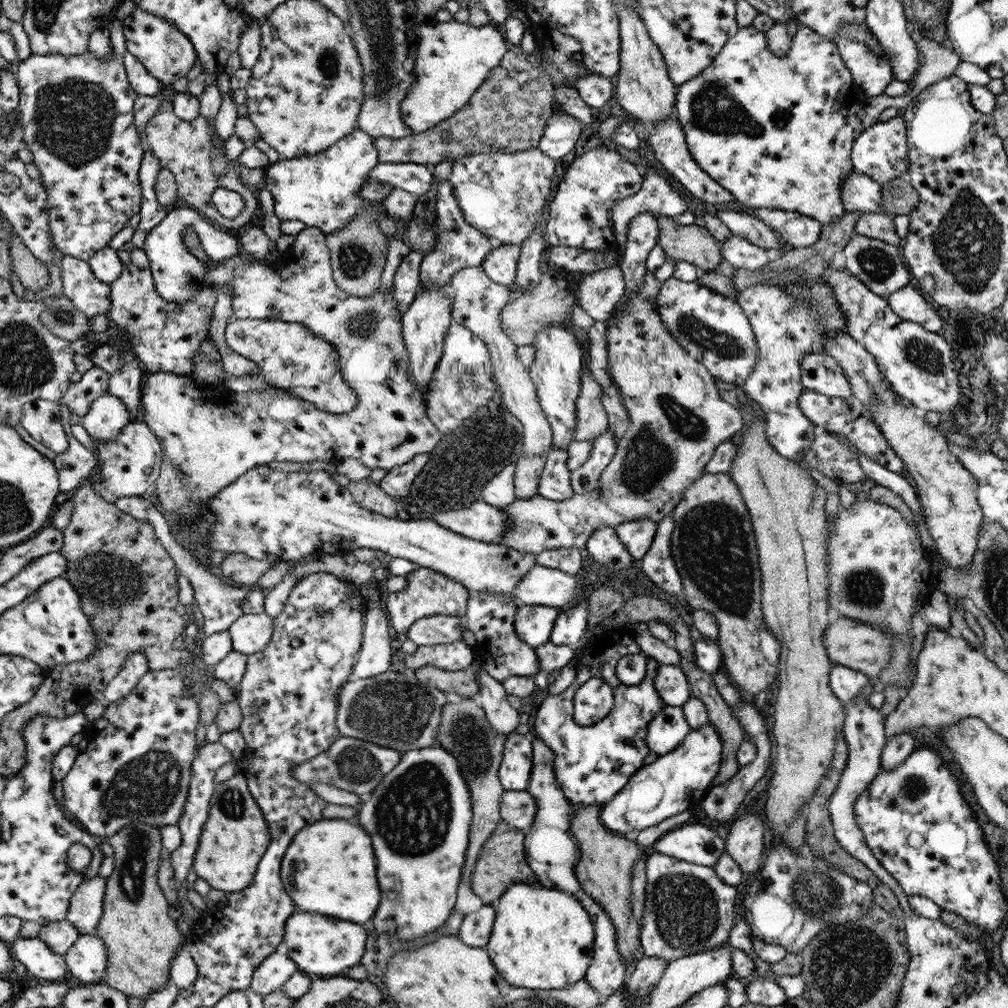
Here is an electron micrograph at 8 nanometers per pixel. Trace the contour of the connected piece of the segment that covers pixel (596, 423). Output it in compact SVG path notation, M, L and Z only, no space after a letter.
M590 372L581 374L581 388L576 399L575 441L594 441L609 428L609 418L602 404L602 386Z

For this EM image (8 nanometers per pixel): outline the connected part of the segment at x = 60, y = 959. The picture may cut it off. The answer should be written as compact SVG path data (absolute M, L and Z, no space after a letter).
M21 936L14 944L8 946L21 972L35 975L43 983L71 979L66 957L55 953L38 937Z

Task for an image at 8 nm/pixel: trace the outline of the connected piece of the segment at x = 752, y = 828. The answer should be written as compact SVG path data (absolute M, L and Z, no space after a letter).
M752 810L746 812L739 819L733 821L732 826L729 828L727 840L725 844L725 852L732 856L732 860L740 866L743 874L752 874L759 870L764 858L764 822L758 812Z

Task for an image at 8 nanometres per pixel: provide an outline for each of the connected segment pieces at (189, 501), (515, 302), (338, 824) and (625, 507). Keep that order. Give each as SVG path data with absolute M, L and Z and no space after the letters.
M186 227L182 232L182 237L184 238L184 245L200 260L204 260L206 263L206 278L203 278L203 284L206 287L212 288L214 291L220 289L221 285L226 285L226 287L232 289L232 319L278 319L288 322L298 322L302 325L308 327L310 331L316 333L318 337L324 337L326 341L334 343L334 347L338 349L338 365L340 365L340 373L344 380L358 395L358 406L352 408L350 412L344 414L336 413L327 413L321 409L317 409L315 405L311 402L306 402L306 400L301 399L300 397L291 394L291 393L274 393L271 391L271 388L268 390L254 390L252 392L232 392L229 389L226 390L226 393L222 394L222 401L225 402L224 410L206 410L206 390L200 390L196 382L188 382L186 384L186 375L184 374L172 374L167 372L158 372L151 373L144 381L143 388L143 408L142 420L145 424L150 426L155 432L155 436L163 444L163 467L160 470L159 478L156 481L156 486L153 490L153 499L160 501L160 505L166 512L172 514L172 518L176 520L177 526L185 526L188 530L189 526L192 526L194 520L200 520L202 512L209 510L209 505L211 504L214 496L217 496L224 488L227 488L230 483L234 483L236 479L239 479L240 476L243 476L247 471L251 471L252 468L259 467L260 465L267 465L274 461L277 462L294 462L294 463L312 463L314 461L325 461L325 462L340 462L343 459L355 459L358 460L363 466L366 466L370 469L384 469L387 471L393 470L398 466L407 464L414 458L414 456L431 453L433 448L440 442L442 434L439 432L438 428L432 423L428 418L427 412L425 411L425 401L423 400L424 396L420 391L420 388L411 381L412 376L410 376L410 368L408 366L408 361L410 361L409 352L406 348L404 342L404 336L402 336L402 312L398 308L398 304L394 302L394 286L392 290L388 292L382 292L380 288L370 296L370 298L358 298L358 296L348 296L345 293L339 293L338 286L334 282L332 276L332 267L330 264L330 251L328 250L328 245L326 245L326 235L321 231L318 231L316 228L307 227L304 231L301 231L298 235L295 236L295 240L291 245L289 251L285 254L283 259L280 259L279 262L266 262L258 260L248 260L240 256L240 254L228 258L226 262L206 262L209 260L208 254L204 252L202 244L199 241L196 231L192 227Z
M552 266L547 272L541 273L540 282L534 288L526 292L515 292L506 307L502 309L500 318L504 332L519 347L534 344L538 331L548 325L558 323L562 327L569 328L570 325L566 325L565 321L572 319L572 310L578 304L577 289L578 284L570 271L559 270Z
M322 819L315 822L308 828L304 827L304 832L300 832L300 836L296 836L296 844L292 844L292 848L288 847L288 856L284 856L284 888L288 888L288 896L292 896L292 900L296 900L298 910L304 912L316 912L323 916L336 916L342 920L356 920L356 922L366 922L374 916L376 906L380 904L380 888L378 888L378 880L376 880L376 856L372 850L372 839L368 836L367 829L361 825L350 824L348 819Z
M654 270L646 271L644 281L640 283L640 291L636 295L630 295L620 313L606 321L608 372L620 390L622 404L630 416L630 427L617 442L614 457L598 479L598 487L587 494L574 493L567 500L556 501L537 495L528 501L517 499L512 505L499 508L510 517L510 528L500 545L536 556L542 551L555 548L584 548L588 537L600 525L616 527L640 519L650 519L658 524L666 515L673 513L684 492L703 476L705 467L719 445L734 440L744 428L744 416L732 404L720 398L716 382L708 369L674 340L674 336L664 326L656 309L656 296L660 292L660 286L661 282L656 279Z

